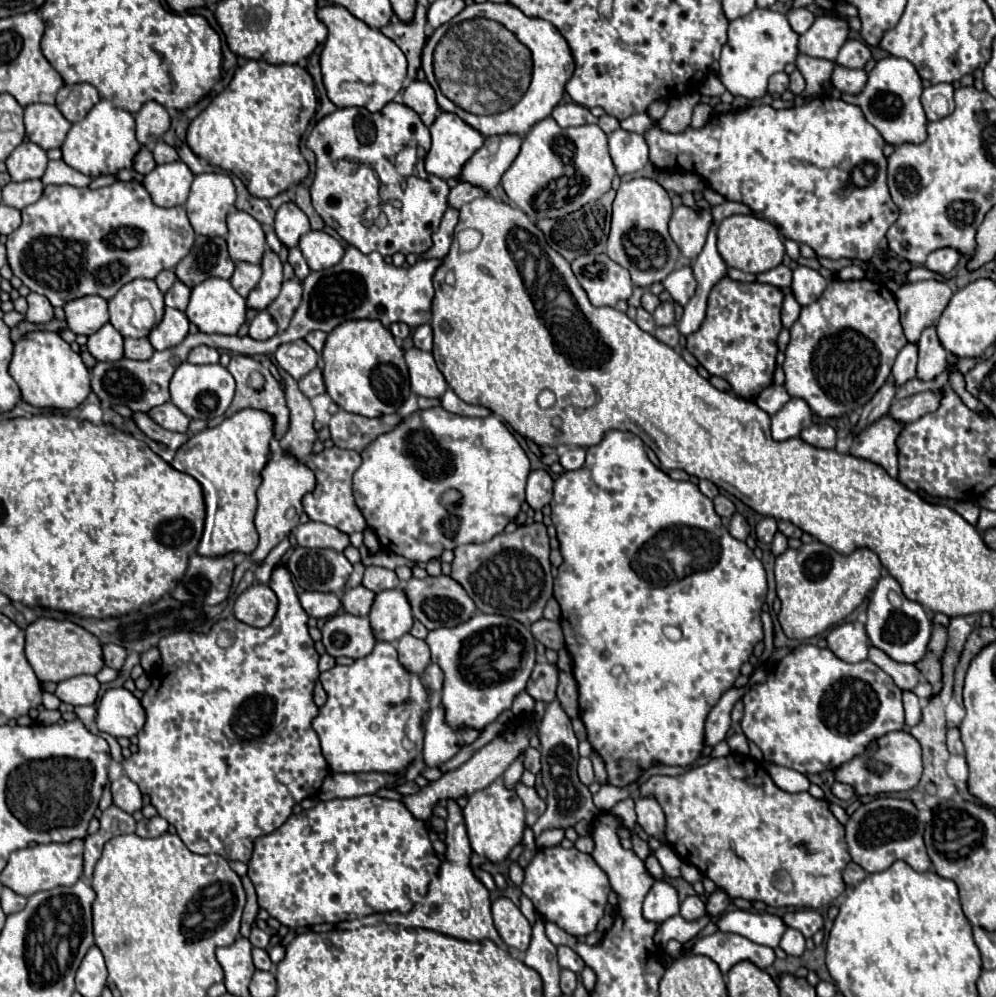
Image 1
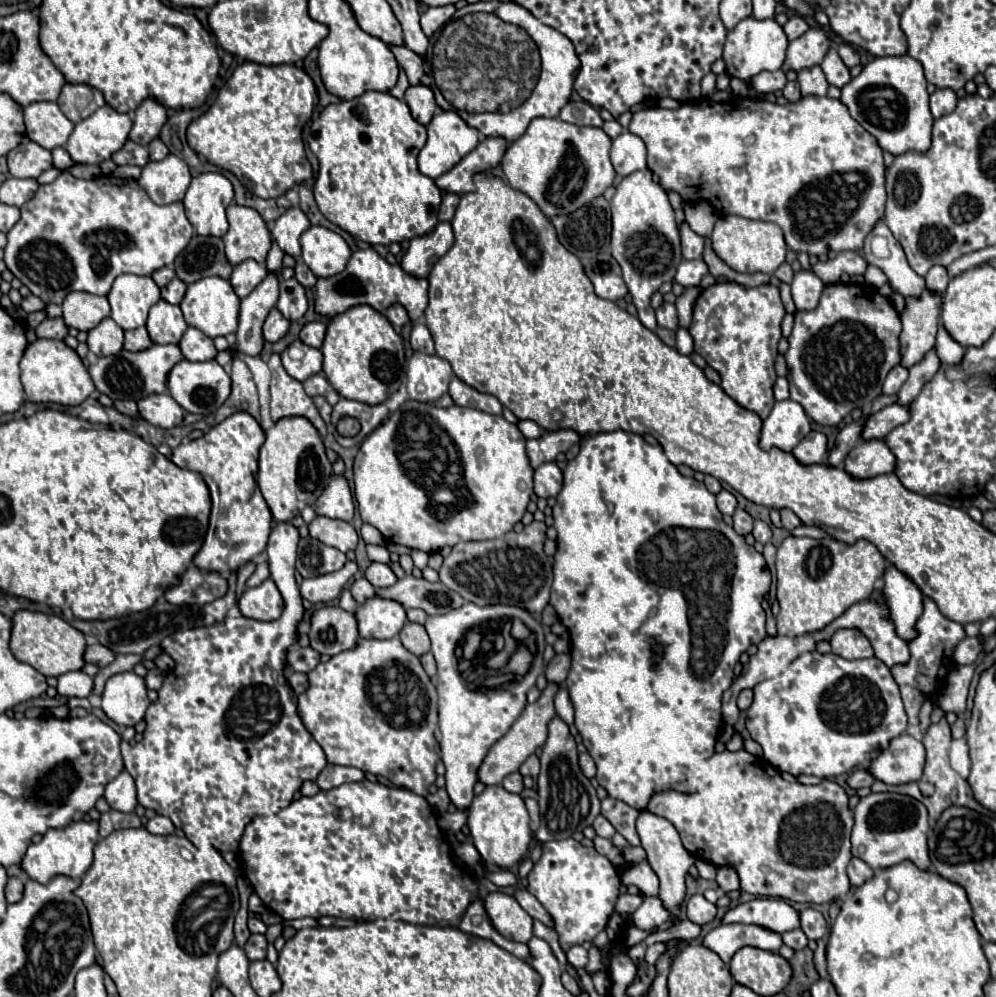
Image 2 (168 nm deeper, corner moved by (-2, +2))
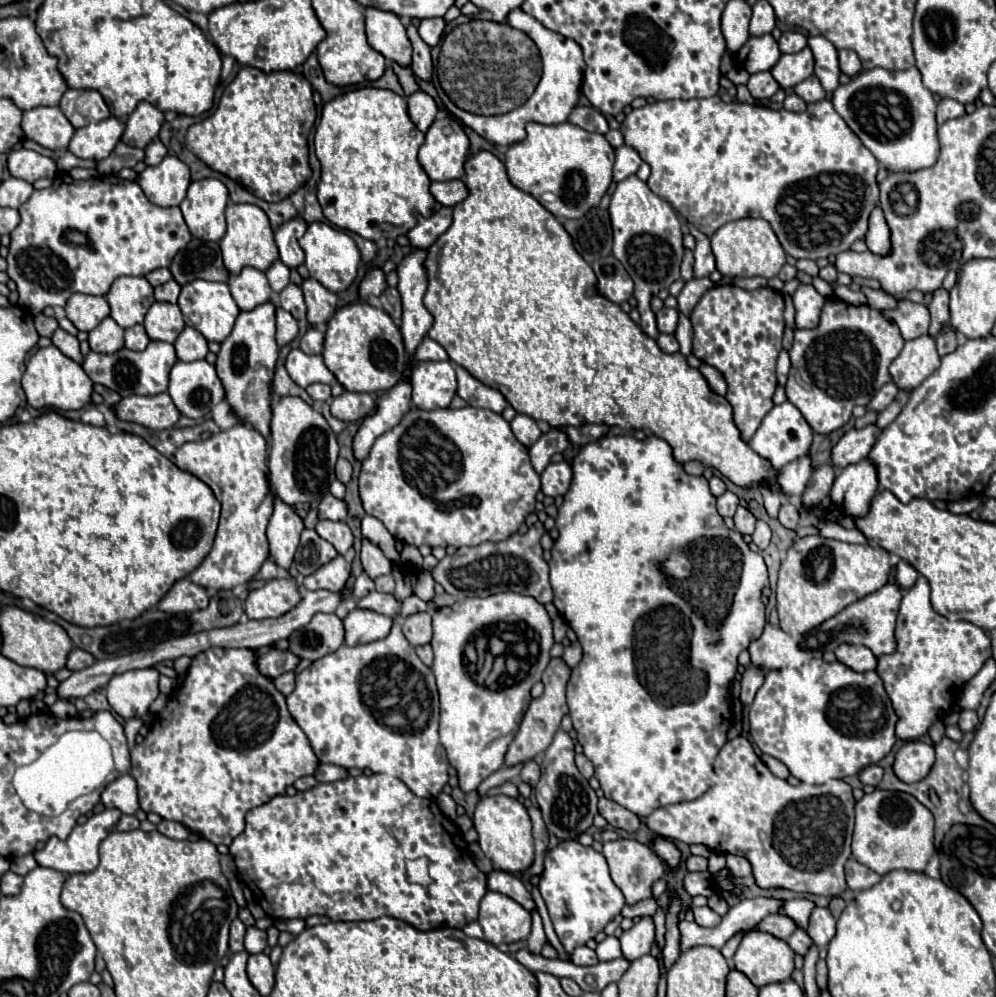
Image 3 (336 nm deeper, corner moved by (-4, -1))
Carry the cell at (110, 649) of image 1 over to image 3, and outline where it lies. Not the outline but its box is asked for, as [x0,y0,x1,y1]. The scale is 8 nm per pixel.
[66,648,96,670]

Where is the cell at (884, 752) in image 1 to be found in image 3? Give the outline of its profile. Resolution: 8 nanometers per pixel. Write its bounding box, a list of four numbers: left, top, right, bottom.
[892,740,934,784]

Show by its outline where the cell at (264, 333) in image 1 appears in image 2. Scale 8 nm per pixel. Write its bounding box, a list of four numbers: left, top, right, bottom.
[264,309,290,343]

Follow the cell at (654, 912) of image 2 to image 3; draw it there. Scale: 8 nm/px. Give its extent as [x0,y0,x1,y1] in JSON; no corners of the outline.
[619,916,654,960]

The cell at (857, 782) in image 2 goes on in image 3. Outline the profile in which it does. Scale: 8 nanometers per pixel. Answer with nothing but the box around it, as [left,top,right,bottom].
[860,766,884,786]

